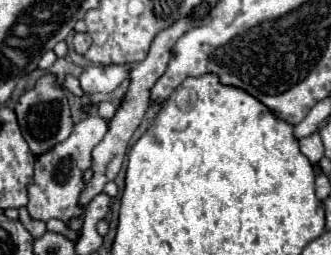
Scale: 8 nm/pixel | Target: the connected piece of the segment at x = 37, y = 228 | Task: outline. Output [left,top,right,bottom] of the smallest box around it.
[19,207,47,239]

